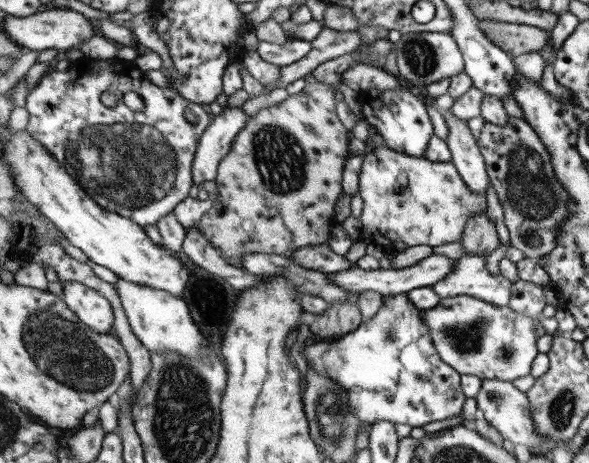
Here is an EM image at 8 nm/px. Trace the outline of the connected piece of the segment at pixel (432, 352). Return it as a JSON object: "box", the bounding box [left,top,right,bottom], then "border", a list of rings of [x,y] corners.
{"box":[303,293,465,427],"border":[[[406,293],[383,296],[382,305],[374,316],[361,321],[352,331],[336,340],[309,337],[305,341],[303,356],[316,375],[330,378],[345,389],[349,411],[360,425],[367,423],[371,426],[384,421],[393,425],[422,427],[462,412],[465,396],[460,387],[460,374],[439,358],[428,328],[421,322],[420,309],[413,306]]]}

